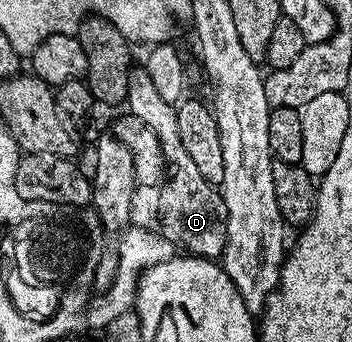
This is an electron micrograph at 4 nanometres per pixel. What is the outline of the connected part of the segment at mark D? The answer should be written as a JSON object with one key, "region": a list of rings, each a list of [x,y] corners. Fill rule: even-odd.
{"region":[[[131,66],[124,107],[129,114],[152,125],[152,133],[156,133],[156,141],[160,141],[160,149],[166,158],[166,178],[157,192],[157,226],[161,234],[187,255],[217,260],[226,244],[226,217],[222,209],[222,196],[215,184],[200,177],[200,169],[196,169],[192,157],[188,157],[188,152],[180,141],[180,129],[176,126],[175,104],[160,97],[145,66]]]}

